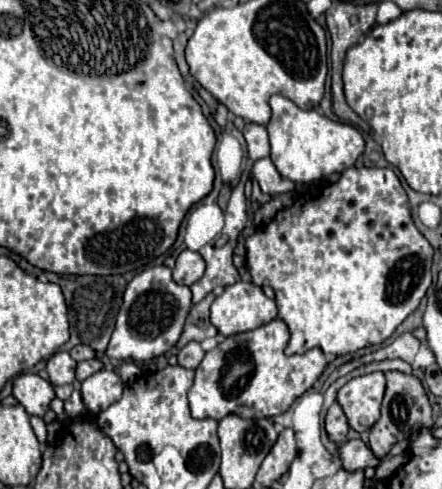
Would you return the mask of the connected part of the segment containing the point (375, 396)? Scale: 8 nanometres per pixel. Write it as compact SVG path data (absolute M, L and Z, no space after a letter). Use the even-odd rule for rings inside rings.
M382 372L352 378L338 392L338 404L342 406L350 428L356 432L368 432L378 416L384 398L386 380Z

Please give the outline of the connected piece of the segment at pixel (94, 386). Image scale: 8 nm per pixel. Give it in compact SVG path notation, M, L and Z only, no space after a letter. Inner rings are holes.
M102 368L82 382L82 398L92 414L100 414L110 404L114 404L118 396L122 396L122 388L124 384L120 376L114 370Z

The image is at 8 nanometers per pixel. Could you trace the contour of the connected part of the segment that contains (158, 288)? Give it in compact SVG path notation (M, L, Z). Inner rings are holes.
M154 266L134 276L124 292L124 304L116 318L116 328L108 344L108 358L118 362L150 362L160 354L166 354L180 338L184 320L192 306L192 294L188 286L180 286L172 280L172 270L166 266Z

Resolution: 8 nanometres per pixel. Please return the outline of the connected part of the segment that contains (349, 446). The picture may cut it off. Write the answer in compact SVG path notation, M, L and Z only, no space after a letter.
M350 440L344 442L340 446L340 458L342 458L342 466L346 470L362 470L366 466L378 466L380 460L368 450L368 446L362 440Z

